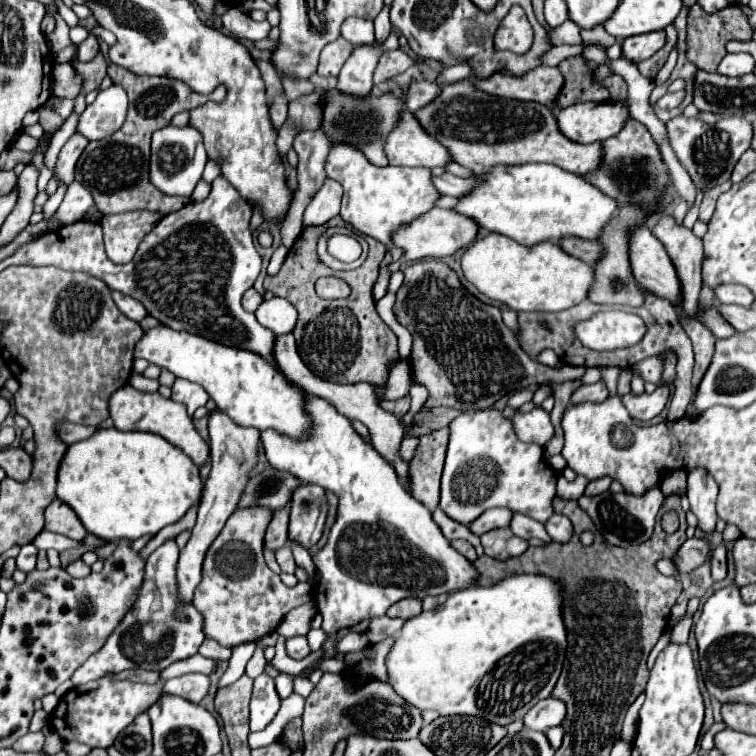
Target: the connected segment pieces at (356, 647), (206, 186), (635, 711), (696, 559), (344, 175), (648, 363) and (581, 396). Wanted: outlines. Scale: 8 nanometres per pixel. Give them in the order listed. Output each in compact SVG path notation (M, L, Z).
M349 632L337 644L338 652L357 652L369 645L369 640L365 633Z
M201 179L198 184L196 185L191 199L194 202L202 202L207 198L211 190L211 184L205 182L203 179Z
M639 695L635 699L635 703L629 707L627 715L625 715L625 721L623 721L623 731L621 731L621 739L631 743L635 739L635 733L637 733L637 719L639 719L639 709L643 705L643 699L645 695Z
M693 537L683 543L683 547L677 551L677 555L673 559L679 567L679 573L687 573L687 571L703 565L705 559L709 557L709 553L711 553L709 541L705 537Z
M333 143L329 147L329 155L325 161L325 173L329 179L341 183L343 187L343 203L341 203L341 219L349 223L355 231L365 233L387 245L393 261L401 257L401 251L391 245L391 233L421 213L429 211L439 193L431 185L429 169L409 169L409 167L375 167L367 161L359 149L351 145Z
M663 357L643 359L633 369L637 369L643 375L645 381L651 381L651 383L659 385L659 377L661 377L661 371L663 371Z
M597 381L593 385L581 385L573 397L571 397L571 403L585 403L585 401L591 401L591 403L601 403L609 397L609 391L607 391L607 385L605 381Z

